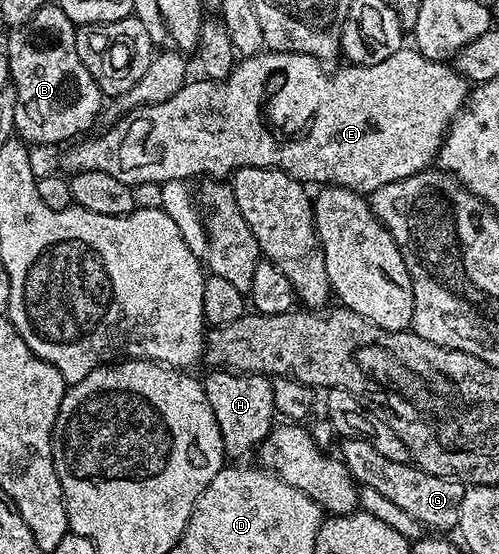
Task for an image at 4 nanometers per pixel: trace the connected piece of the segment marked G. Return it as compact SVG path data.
M347 438L342 443L343 465L350 470L351 475L362 487L377 490L377 494L389 498L389 502L401 506L401 510L405 510L405 514L413 517L418 524L423 525L424 529L434 530L439 534L450 533L450 528L451 531L458 529L461 498L465 491L465 485L460 480L429 474L425 470L416 468L414 463L389 462L385 454L377 454L377 450L369 446L369 442L358 438Z

